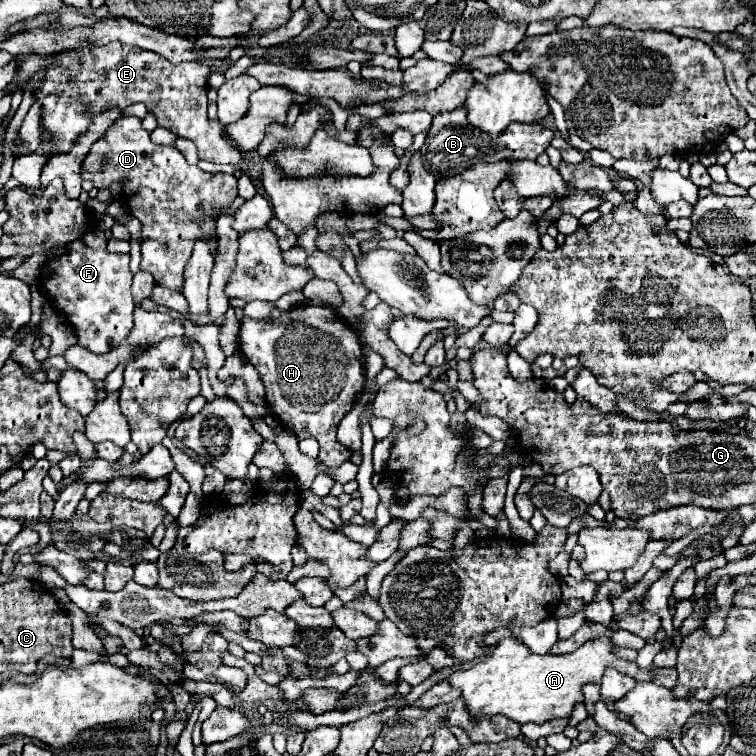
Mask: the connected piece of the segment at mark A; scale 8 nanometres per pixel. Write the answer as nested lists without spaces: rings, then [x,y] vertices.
[[[510,637],[502,639],[492,655],[486,655],[478,665],[450,675],[450,685],[462,689],[462,699],[474,717],[506,715],[516,723],[546,723],[556,717],[572,717],[578,703],[584,703],[582,687],[586,683],[600,683],[604,669],[614,667],[636,681],[652,681],[650,669],[640,669],[636,661],[614,655],[610,637],[598,637],[568,655],[536,655],[522,641]]]

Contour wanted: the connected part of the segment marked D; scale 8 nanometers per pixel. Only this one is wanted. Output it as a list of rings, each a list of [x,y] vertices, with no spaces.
[[[136,117],[118,119],[112,129],[92,145],[82,165],[82,179],[92,181],[96,189],[108,189],[114,183],[122,185],[130,215],[142,223],[140,269],[152,273],[156,283],[172,291],[182,289],[184,267],[198,239],[202,215],[216,213],[238,195],[234,175],[206,173],[198,165],[190,165],[178,149],[156,145]]]

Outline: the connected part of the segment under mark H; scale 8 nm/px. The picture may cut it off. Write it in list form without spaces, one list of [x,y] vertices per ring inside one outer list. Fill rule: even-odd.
[[[302,305],[284,311],[278,319],[262,321],[246,317],[240,327],[238,347],[258,369],[266,385],[266,403],[298,439],[314,437],[320,443],[318,459],[326,467],[340,467],[352,455],[348,447],[336,441],[336,429],[352,411],[366,383],[360,345],[356,333],[332,307]]]

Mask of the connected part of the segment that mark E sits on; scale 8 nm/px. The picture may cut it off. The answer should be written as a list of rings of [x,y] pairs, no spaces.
[[[112,41],[104,47],[86,45],[50,57],[28,53],[18,69],[18,85],[26,87],[30,77],[40,69],[44,69],[46,75],[36,99],[42,103],[42,129],[50,131],[54,137],[54,153],[68,151],[72,143],[86,133],[94,115],[104,109],[126,109],[132,103],[144,103],[148,111],[156,115],[160,127],[194,141],[200,159],[230,165],[238,165],[242,159],[242,153],[236,151],[228,137],[224,137],[224,127],[206,117],[206,91],[210,77],[210,67],[206,65],[180,63],[178,67],[172,67],[158,53]]]

